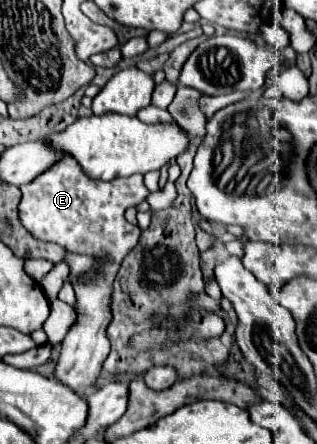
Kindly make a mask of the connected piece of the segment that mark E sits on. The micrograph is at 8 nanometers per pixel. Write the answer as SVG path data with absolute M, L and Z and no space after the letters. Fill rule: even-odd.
M63 157L43 171L37 179L21 187L23 199L19 203L19 219L23 227L39 241L57 243L69 253L89 255L101 263L91 271L91 281L77 281L75 287L75 305L77 315L69 333L61 343L61 357L57 363L57 379L85 397L85 391L95 383L101 373L101 365L109 355L107 325L111 323L111 295L113 279L121 267L125 255L139 243L141 229L127 223L125 211L131 205L145 201L149 195L143 175L119 177L113 181L93 181L89 179L79 163L71 157Z

